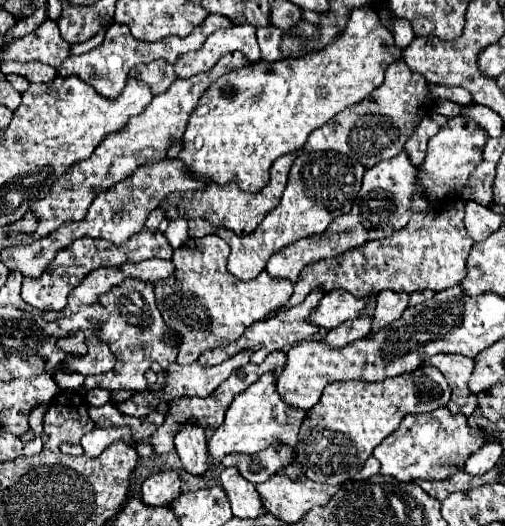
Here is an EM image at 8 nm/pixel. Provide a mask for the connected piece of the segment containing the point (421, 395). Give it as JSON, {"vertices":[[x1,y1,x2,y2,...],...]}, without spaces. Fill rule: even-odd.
{"vertices":[[418,367,414,373,404,373,402,377,386,379,386,381,334,381,326,385,322,399,318,405,314,405,308,411,308,419,302,423,300,429,300,443,298,443,298,461,302,465,302,473,308,479,314,479,318,483,328,483,328,485,340,485,346,479,354,477,358,469,366,463,366,459,372,455,374,447,378,447,390,433,396,431,400,425,402,417,408,413,426,413,434,411,438,407,446,407,450,399,450,387,442,373,436,367]]}

